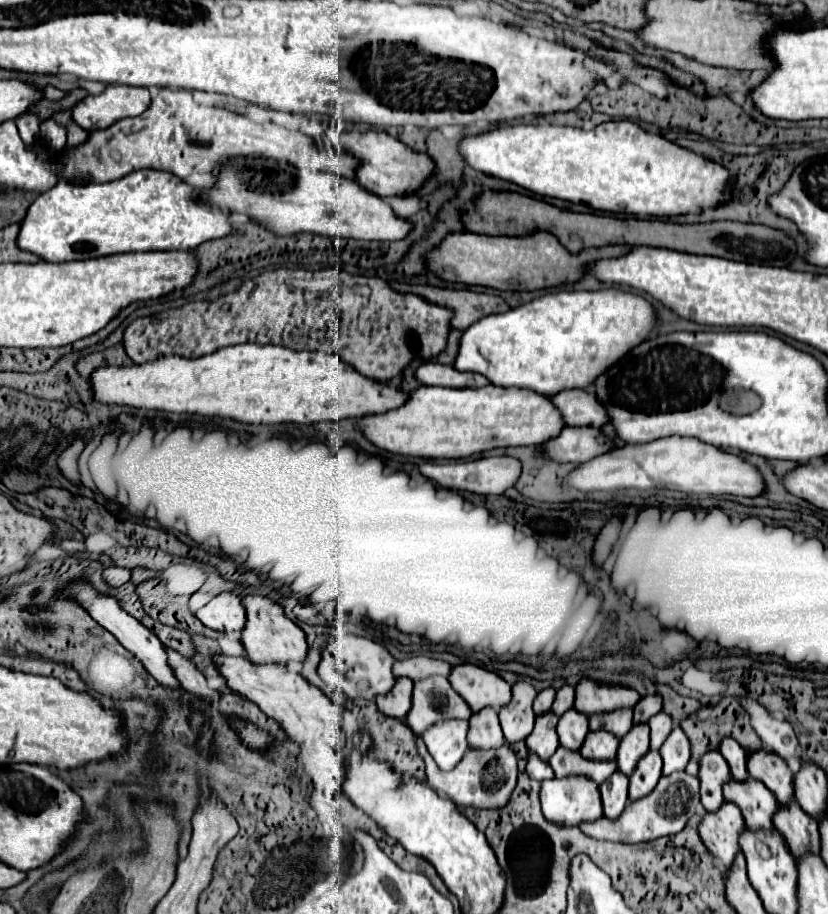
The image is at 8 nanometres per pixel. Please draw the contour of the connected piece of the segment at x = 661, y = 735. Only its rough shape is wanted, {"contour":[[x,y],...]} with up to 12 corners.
{"contour":[[665,712],[649,720],[651,750],[659,750],[673,722]]}

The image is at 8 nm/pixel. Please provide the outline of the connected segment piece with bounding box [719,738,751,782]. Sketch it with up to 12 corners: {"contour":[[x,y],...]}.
{"contour":[[733,738],[721,742],[727,760],[737,782],[747,782],[749,754]]}

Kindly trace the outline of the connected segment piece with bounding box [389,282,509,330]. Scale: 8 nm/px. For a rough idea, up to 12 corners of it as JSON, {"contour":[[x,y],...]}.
{"contour":[[409,286],[397,292],[415,292],[455,310],[451,328],[465,330],[479,318],[509,308],[499,296],[471,290]]}

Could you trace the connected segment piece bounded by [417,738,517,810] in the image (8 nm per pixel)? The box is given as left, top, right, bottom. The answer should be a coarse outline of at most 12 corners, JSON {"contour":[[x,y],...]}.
{"contour":[[425,744],[427,784],[461,808],[497,810],[517,784],[509,744],[465,758],[449,772]]}

